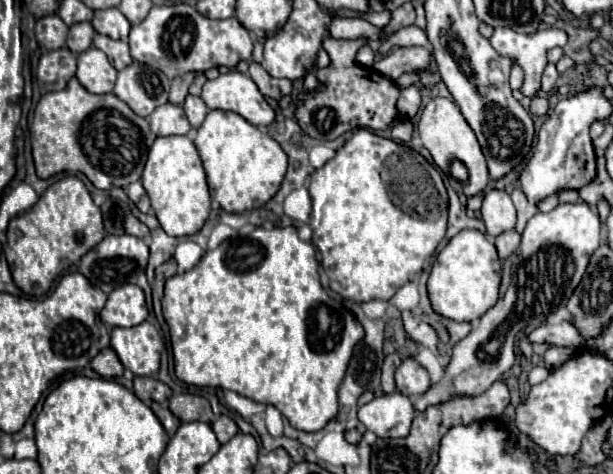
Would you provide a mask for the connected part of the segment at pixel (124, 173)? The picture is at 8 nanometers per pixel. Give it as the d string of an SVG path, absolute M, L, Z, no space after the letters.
M72 78L64 90L48 92L38 100L30 134L36 174L40 178L50 178L60 172L82 172L96 188L102 190L110 190L114 186L126 188L126 184L140 180L148 150L156 138L150 132L146 118L134 114L126 102L118 100L114 94L102 94L98 98L98 94L90 94L86 88L82 88L76 78Z

